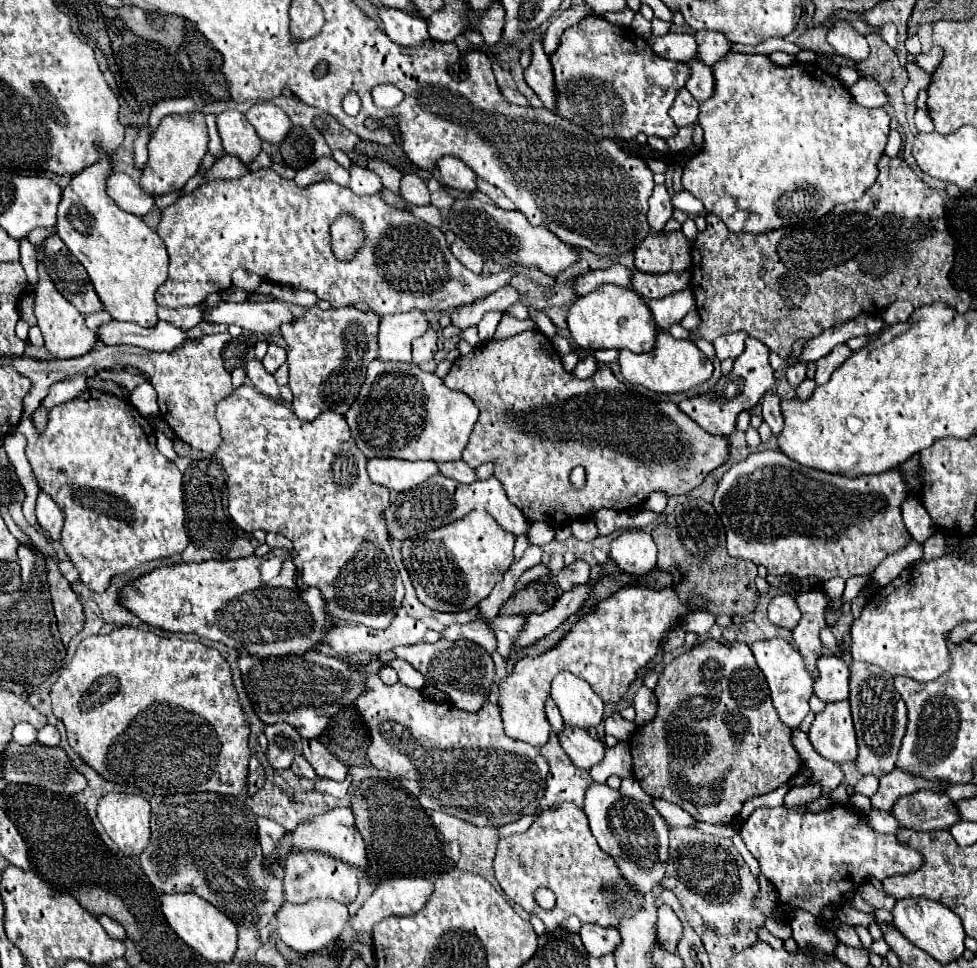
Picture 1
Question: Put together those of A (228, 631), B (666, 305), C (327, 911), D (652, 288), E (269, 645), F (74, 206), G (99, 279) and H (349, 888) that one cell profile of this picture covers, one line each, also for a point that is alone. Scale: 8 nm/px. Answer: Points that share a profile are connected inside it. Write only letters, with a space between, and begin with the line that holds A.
A E
B
C
D
F G
H

